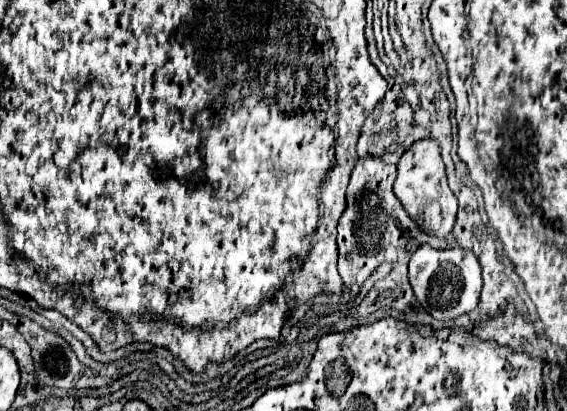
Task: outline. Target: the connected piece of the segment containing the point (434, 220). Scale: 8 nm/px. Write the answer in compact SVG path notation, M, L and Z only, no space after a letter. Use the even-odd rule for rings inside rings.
M424 138L414 142L398 162L398 178L394 182L394 194L406 208L406 212L416 220L426 232L444 238L452 232L458 212L458 198L450 190L446 182L444 162L440 156L440 146L432 138Z

